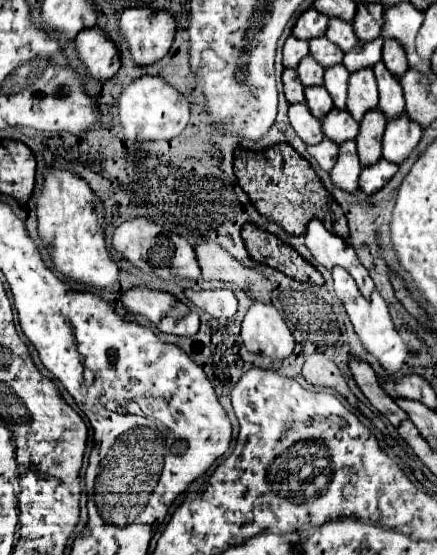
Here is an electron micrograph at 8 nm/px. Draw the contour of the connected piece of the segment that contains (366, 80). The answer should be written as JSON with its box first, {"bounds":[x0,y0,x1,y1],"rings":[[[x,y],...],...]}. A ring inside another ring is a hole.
{"bounds":[347,69,377,121],"rings":[[[361,69],[349,79],[349,97],[347,111],[355,121],[361,121],[363,115],[371,109],[377,109],[377,83],[373,69]]]}

